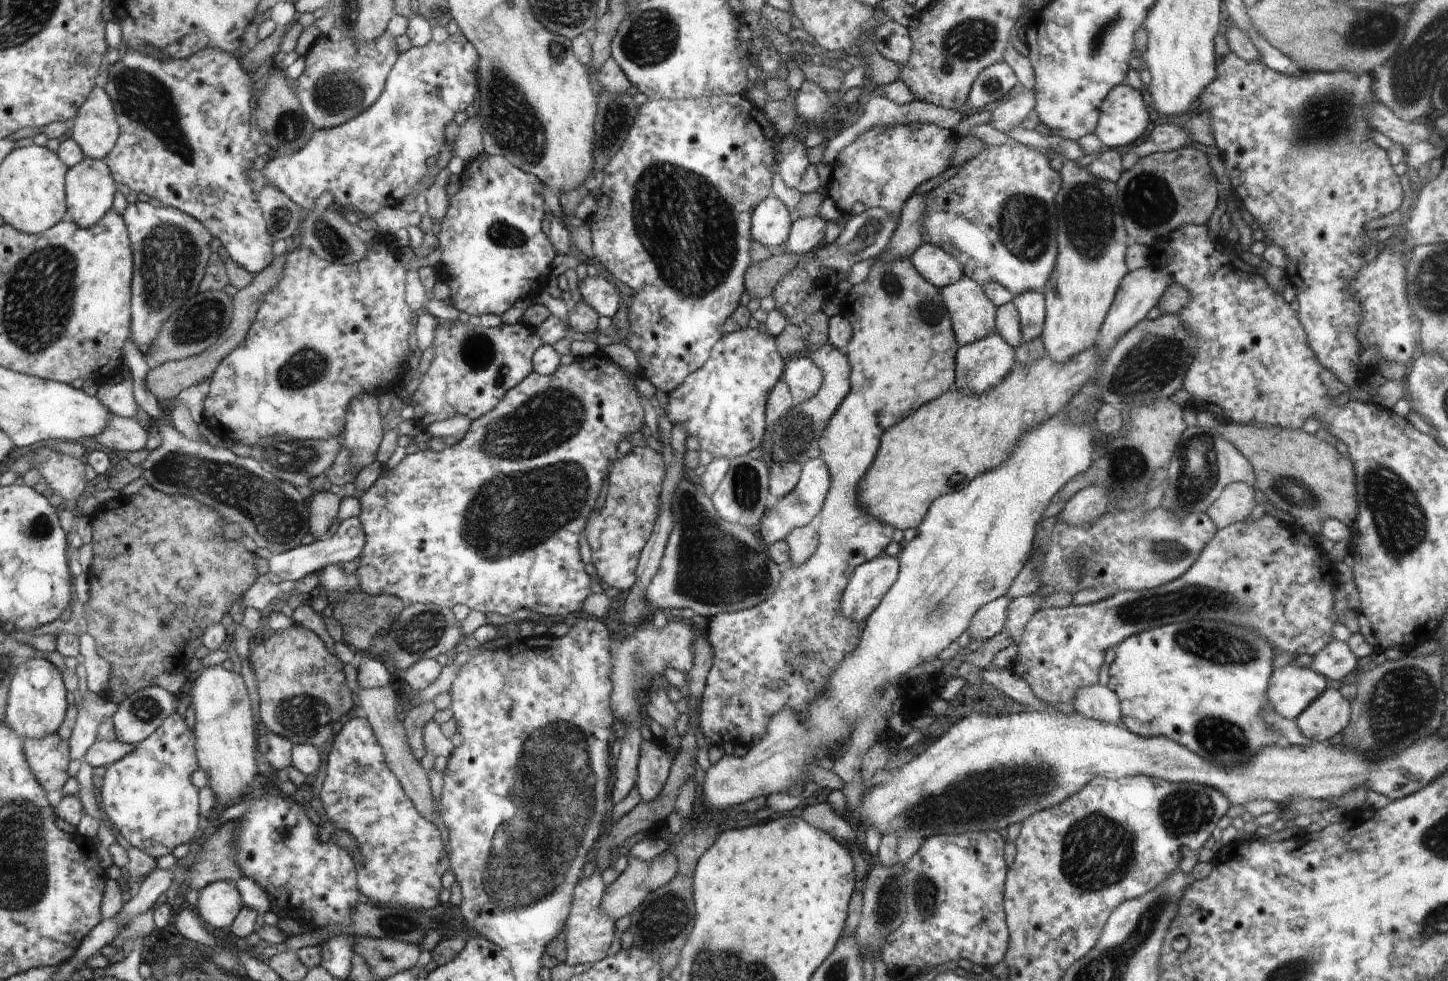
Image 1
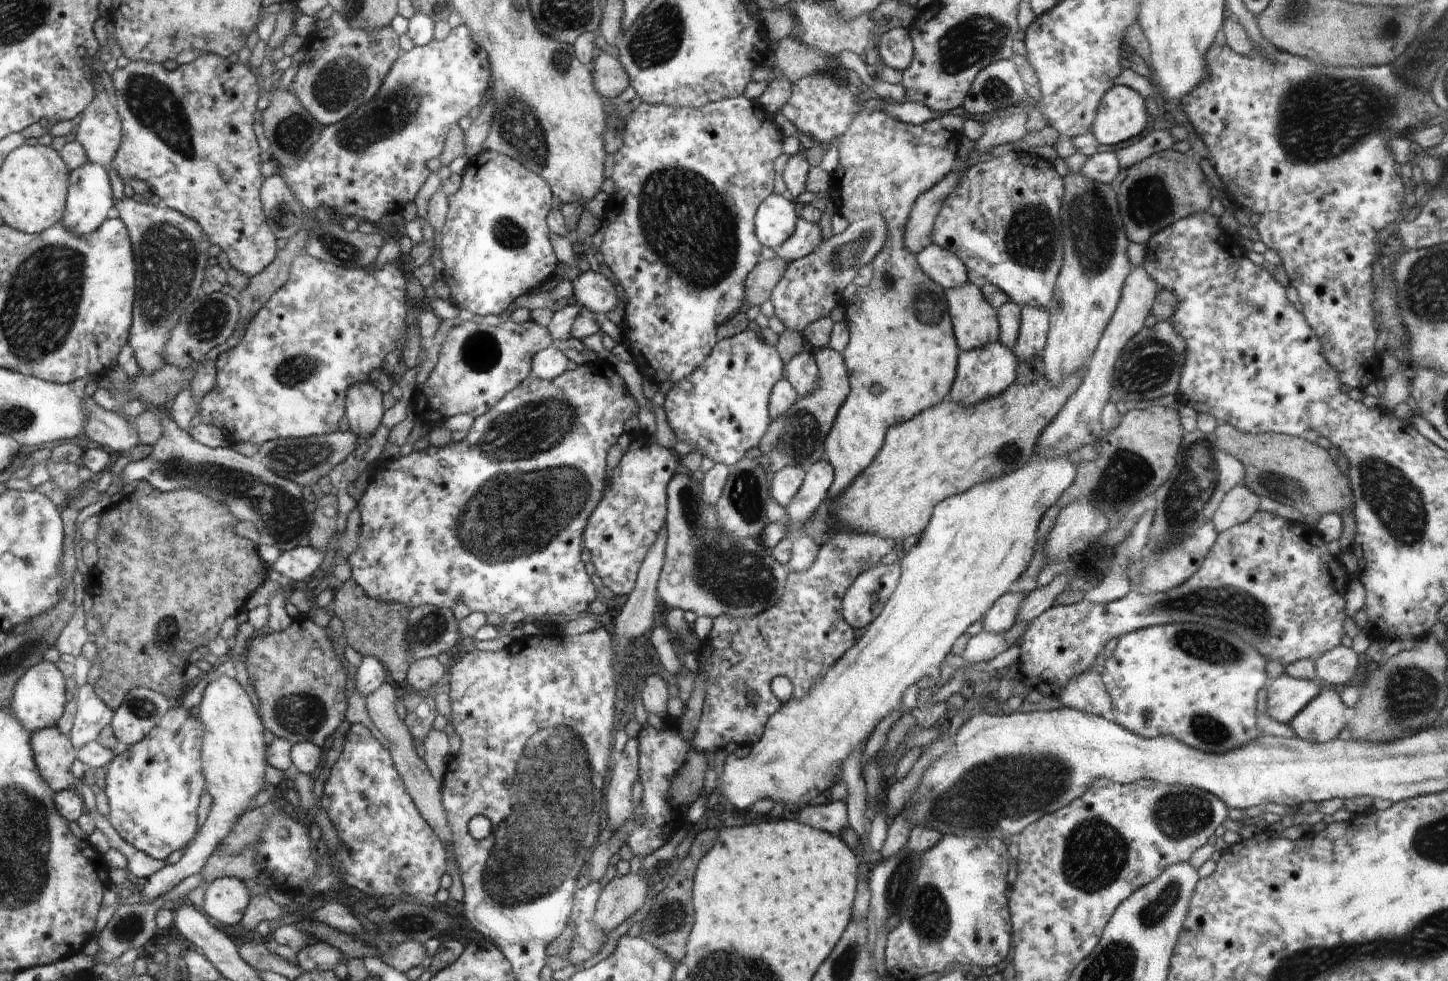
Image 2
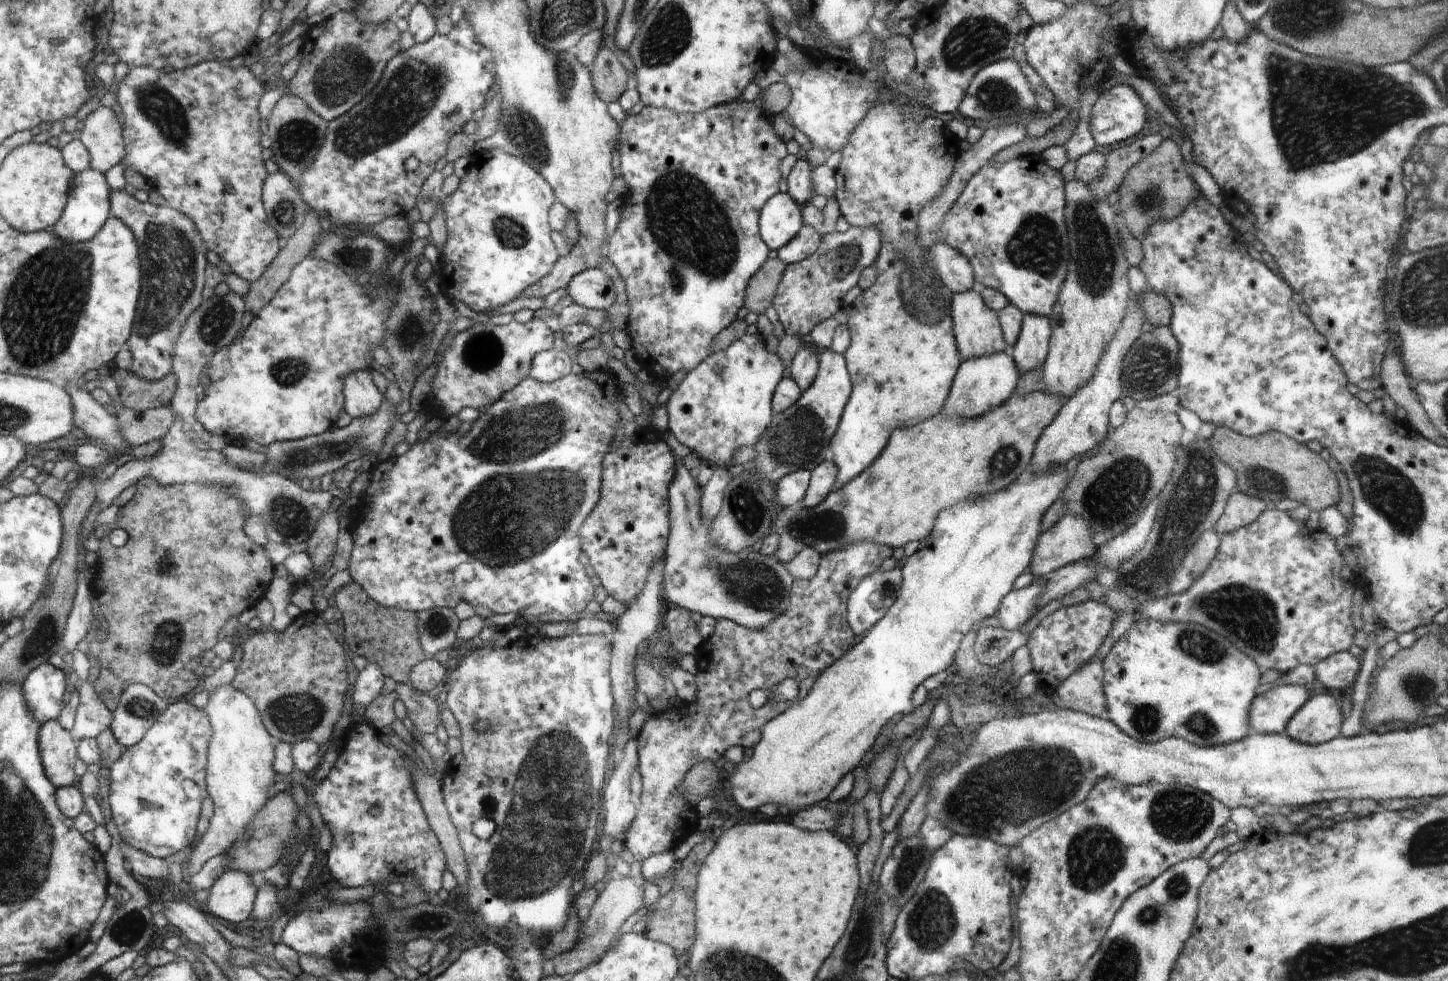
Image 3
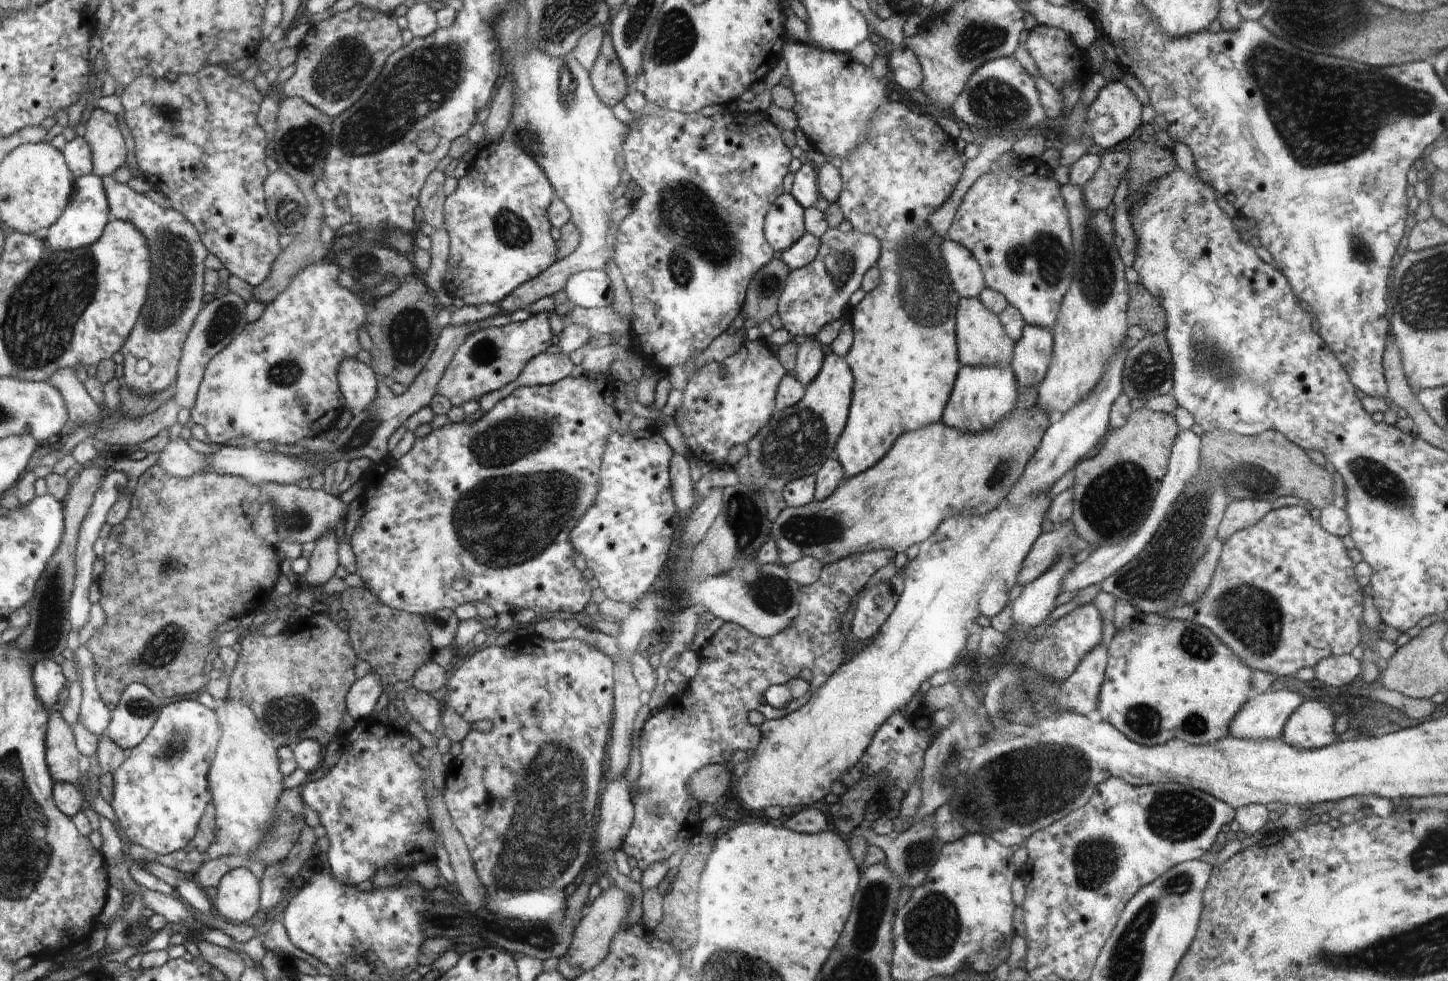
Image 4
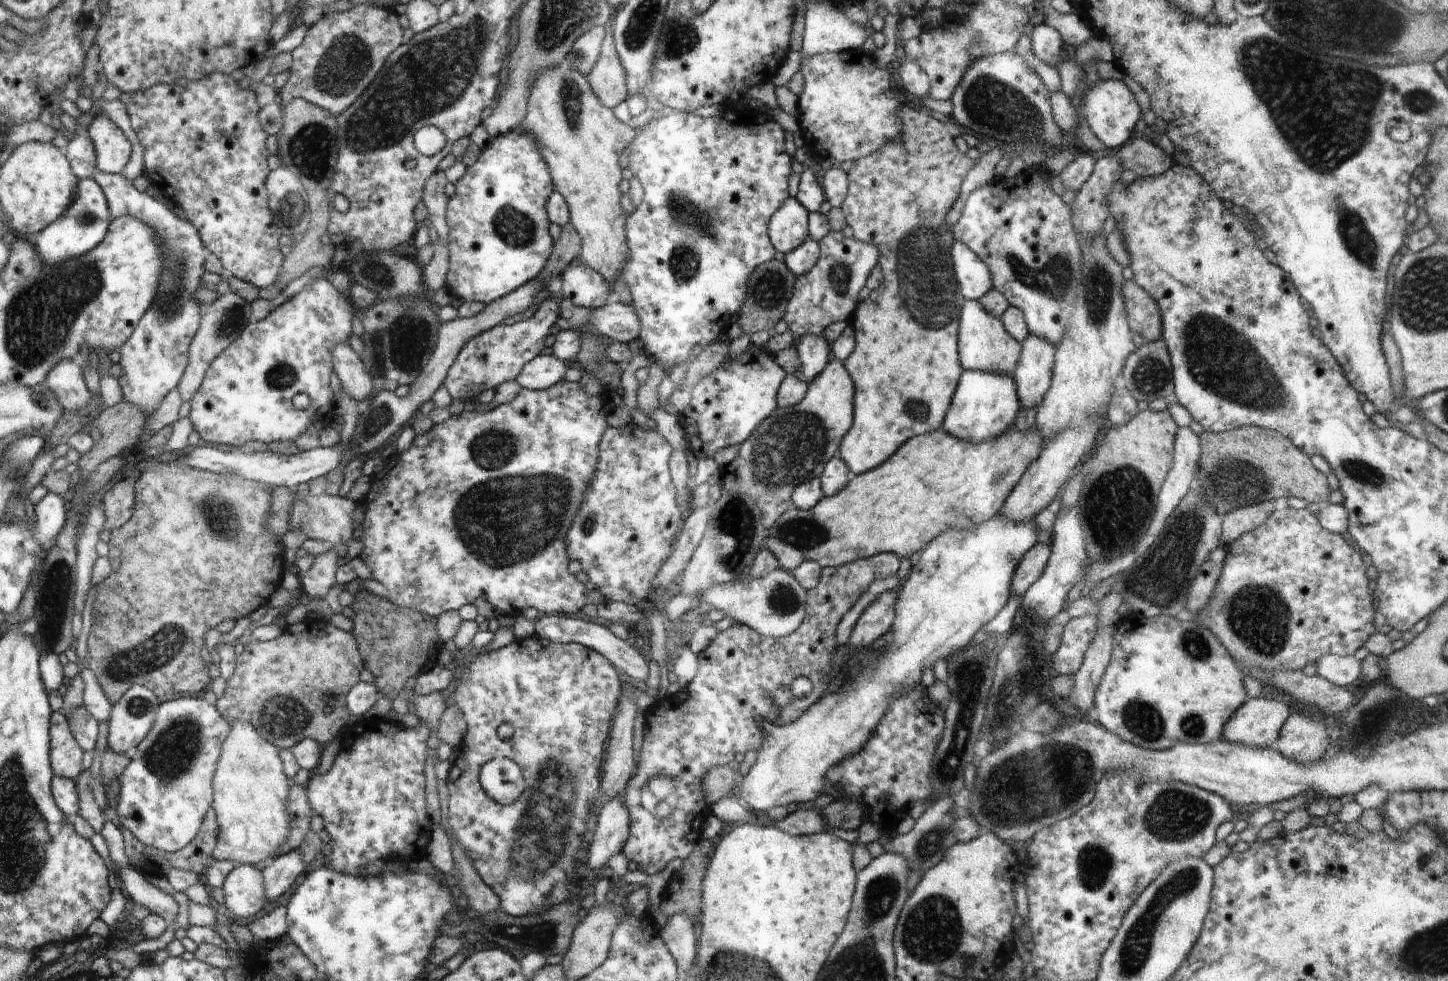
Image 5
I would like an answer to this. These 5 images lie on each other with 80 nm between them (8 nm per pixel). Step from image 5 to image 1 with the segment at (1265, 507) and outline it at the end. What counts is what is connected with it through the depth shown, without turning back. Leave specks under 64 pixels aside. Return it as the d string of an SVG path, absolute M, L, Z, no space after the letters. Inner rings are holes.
M1244 483L1227 484L1206 514L1218 529L1223 529L1232 523L1246 521L1257 504L1254 492L1251 486Z

